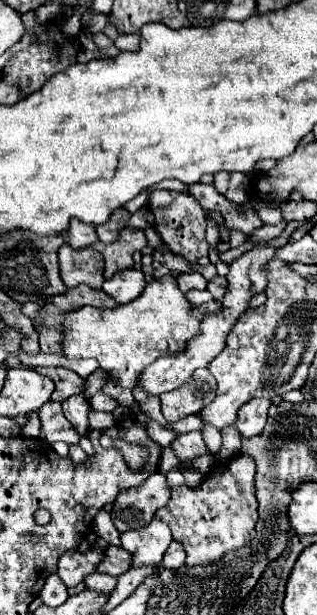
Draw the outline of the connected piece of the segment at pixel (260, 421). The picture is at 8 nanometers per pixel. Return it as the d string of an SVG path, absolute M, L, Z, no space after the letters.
M254 399L248 401L246 405L242 405L238 419L234 423L234 427L240 431L242 437L254 437L256 433L260 433L266 425L266 413L268 407L272 405L270 399Z

